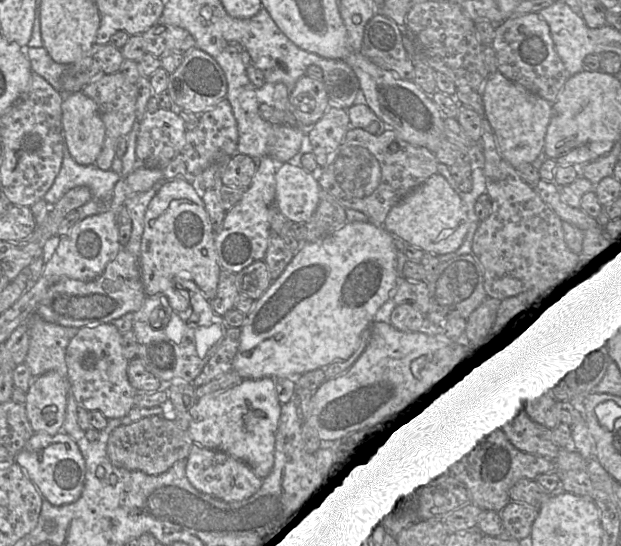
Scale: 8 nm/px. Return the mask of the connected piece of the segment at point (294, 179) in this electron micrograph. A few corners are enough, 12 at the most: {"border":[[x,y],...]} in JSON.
{"border":[[281,163],[275,203],[291,222],[307,222],[320,185],[302,166]]}

